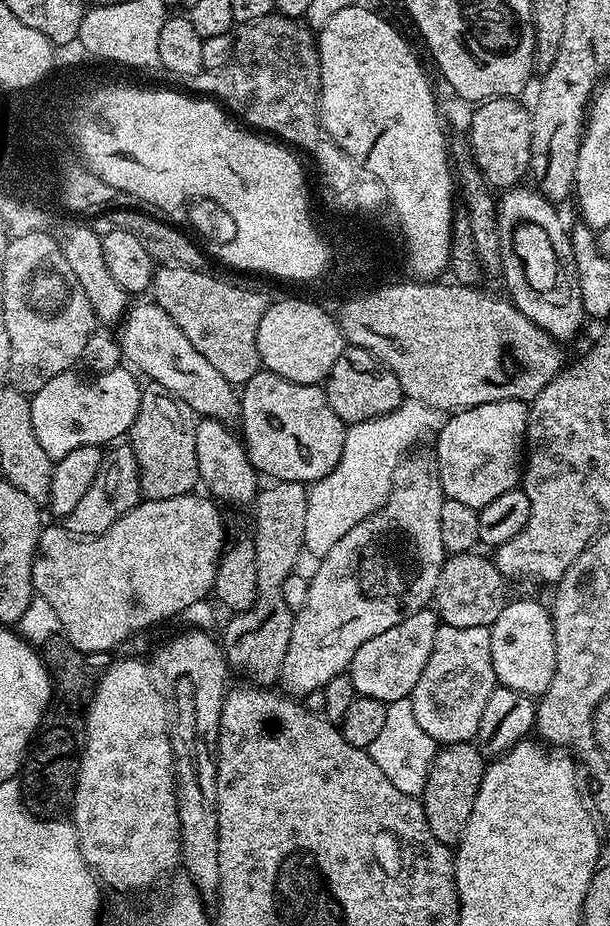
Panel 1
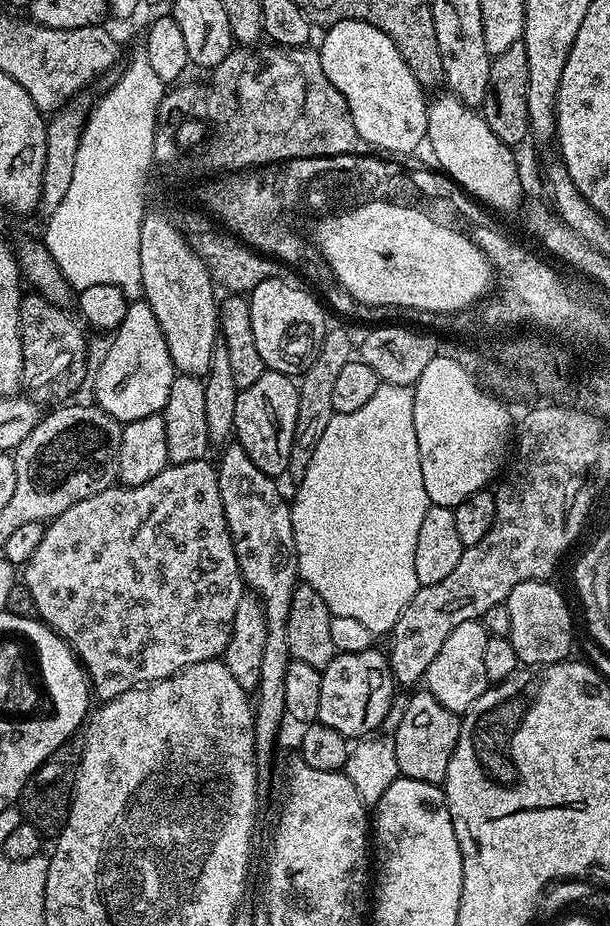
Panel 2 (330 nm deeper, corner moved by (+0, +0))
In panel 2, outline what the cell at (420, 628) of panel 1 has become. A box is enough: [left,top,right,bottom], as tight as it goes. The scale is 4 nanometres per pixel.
[318,647,392,738]

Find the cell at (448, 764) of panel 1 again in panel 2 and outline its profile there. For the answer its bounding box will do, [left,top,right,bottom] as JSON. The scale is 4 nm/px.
[391,690,461,785]

